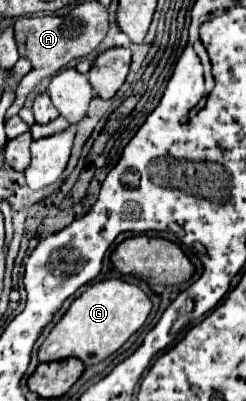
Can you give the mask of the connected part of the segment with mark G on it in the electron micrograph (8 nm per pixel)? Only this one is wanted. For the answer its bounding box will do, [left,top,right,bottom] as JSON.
[38,279,152,367]

